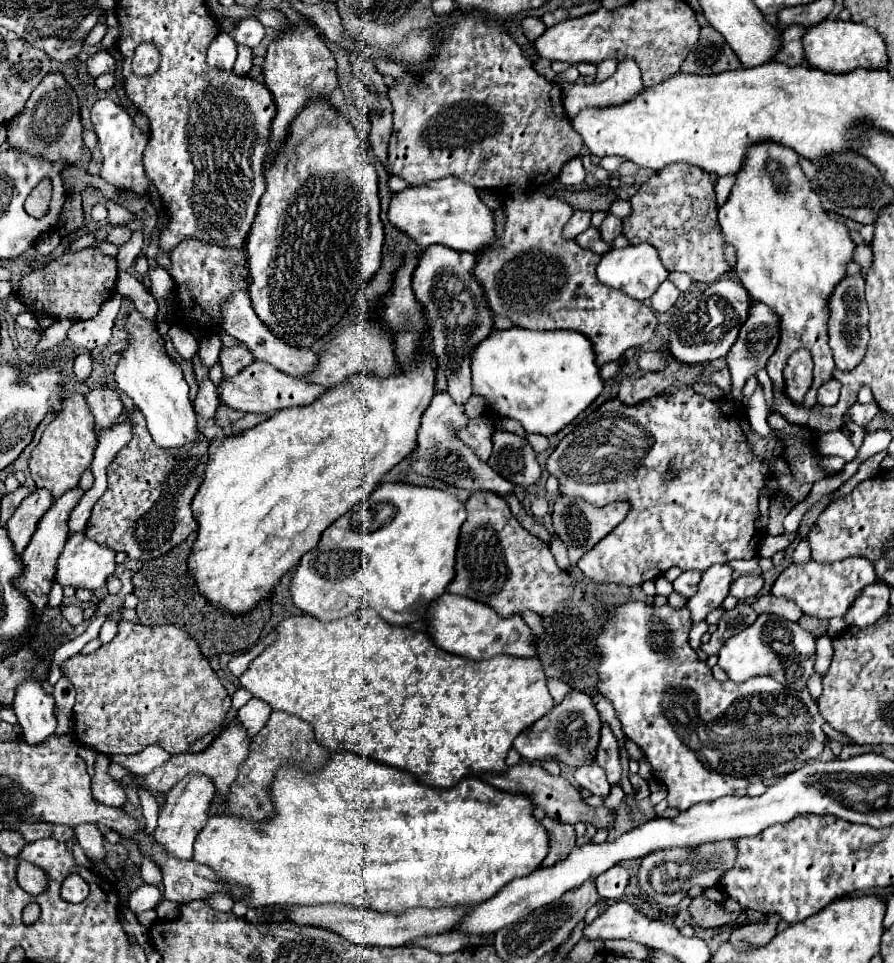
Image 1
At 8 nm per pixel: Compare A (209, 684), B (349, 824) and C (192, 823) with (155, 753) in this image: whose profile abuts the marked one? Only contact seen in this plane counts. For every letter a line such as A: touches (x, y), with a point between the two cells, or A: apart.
A: touches (142, 750)
B: touches (160, 766)
C: apart

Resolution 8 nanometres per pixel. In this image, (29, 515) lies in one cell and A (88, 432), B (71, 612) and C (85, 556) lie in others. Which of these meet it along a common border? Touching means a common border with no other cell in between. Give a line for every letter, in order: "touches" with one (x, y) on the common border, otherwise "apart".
A: touches (46, 489)
B: apart
C: apart

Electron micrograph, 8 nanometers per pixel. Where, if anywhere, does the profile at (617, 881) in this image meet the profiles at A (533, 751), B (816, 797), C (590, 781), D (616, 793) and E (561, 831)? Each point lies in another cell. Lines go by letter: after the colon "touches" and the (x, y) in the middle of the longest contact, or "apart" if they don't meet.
A: apart
B: touches (607, 870)
C: apart
D: apart
E: apart

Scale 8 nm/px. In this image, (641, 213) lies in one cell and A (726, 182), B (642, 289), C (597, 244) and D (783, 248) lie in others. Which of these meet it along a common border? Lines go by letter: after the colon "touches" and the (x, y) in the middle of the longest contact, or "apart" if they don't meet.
A: touches (715, 193)
B: touches (657, 252)
C: apart
D: touches (720, 226)

